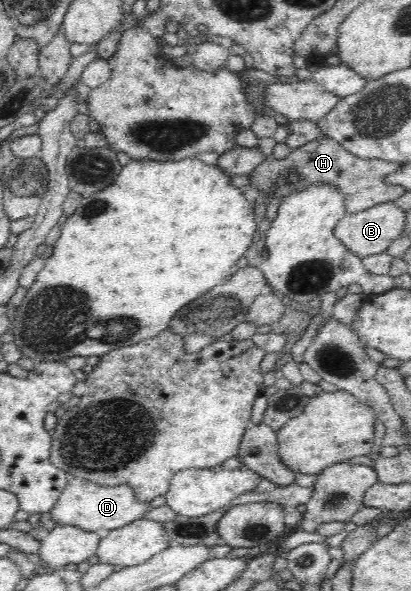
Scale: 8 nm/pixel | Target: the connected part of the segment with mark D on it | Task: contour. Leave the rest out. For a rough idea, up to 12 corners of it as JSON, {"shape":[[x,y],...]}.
{"shape":[[74,476],[50,511],[57,525],[105,537],[145,517],[131,485]]}

